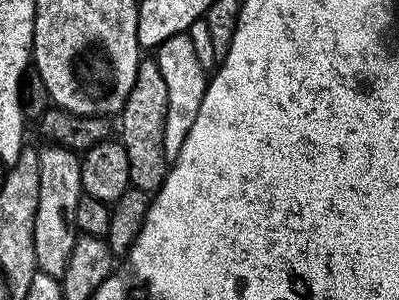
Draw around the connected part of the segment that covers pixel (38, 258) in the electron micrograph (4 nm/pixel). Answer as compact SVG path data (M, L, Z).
M45 144L46 147L38 151L38 172L40 173L40 189L37 195L36 219L33 222L33 249L31 256L37 270L50 276L61 278L65 273L71 254L74 252L78 230L75 223L75 211L79 205L79 198L83 195L82 190L82 163L79 154L68 150L58 144Z

